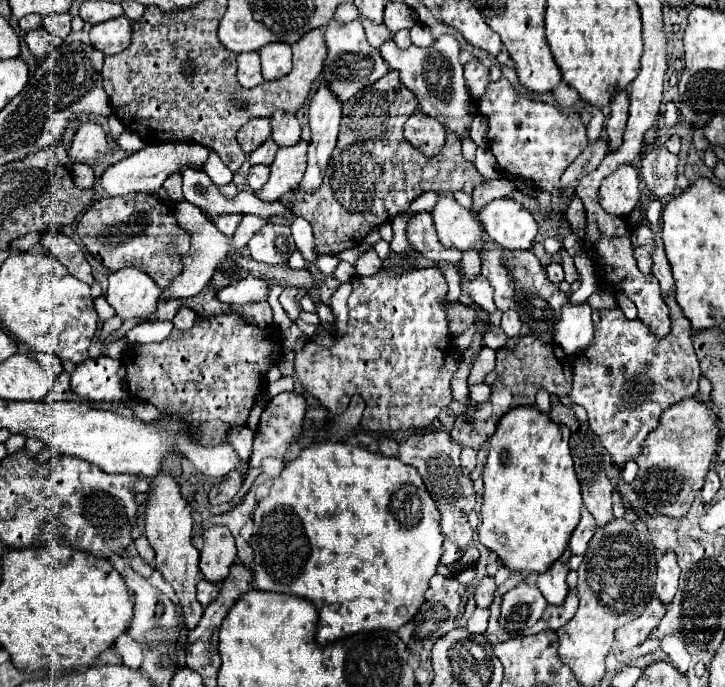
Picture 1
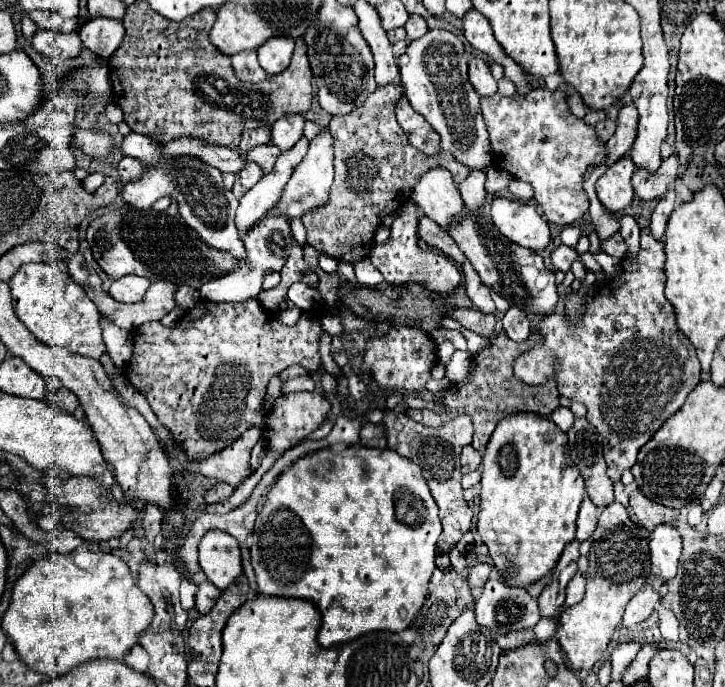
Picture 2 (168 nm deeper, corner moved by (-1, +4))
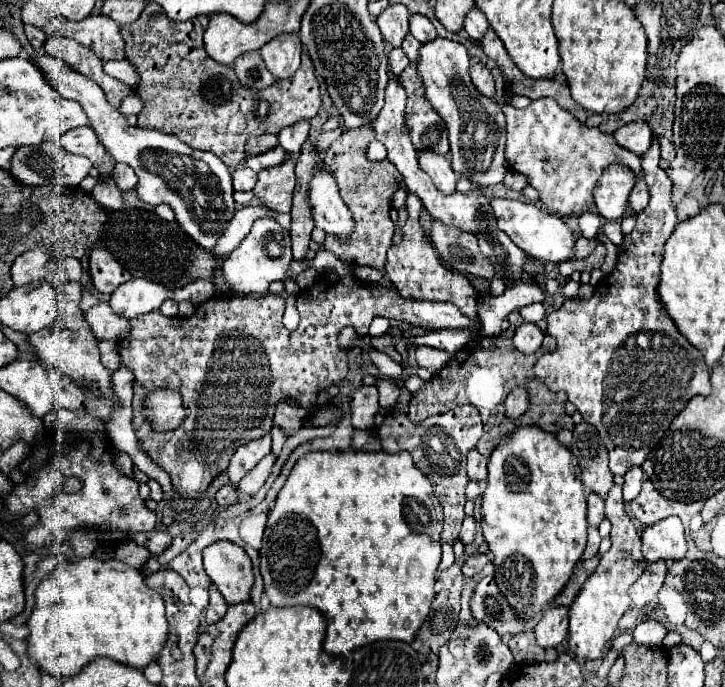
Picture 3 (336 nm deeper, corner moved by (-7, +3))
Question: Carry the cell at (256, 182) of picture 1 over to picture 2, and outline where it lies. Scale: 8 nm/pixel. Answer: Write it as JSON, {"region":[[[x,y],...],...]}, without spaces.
{"region":[[[249,162],[249,164],[239,172],[239,182],[241,182],[241,186],[243,186],[245,190],[249,190],[249,188],[253,188],[253,186],[259,182],[261,176],[263,176],[261,168],[257,168],[255,162]]]}

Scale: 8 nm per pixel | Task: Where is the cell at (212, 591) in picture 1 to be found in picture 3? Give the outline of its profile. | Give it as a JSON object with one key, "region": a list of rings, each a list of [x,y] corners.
{"region":[[[211,585],[209,587],[209,605],[205,609],[205,621],[215,623],[215,621],[219,621],[219,617],[223,617],[225,611],[227,611],[227,601],[223,601],[223,595]]]}

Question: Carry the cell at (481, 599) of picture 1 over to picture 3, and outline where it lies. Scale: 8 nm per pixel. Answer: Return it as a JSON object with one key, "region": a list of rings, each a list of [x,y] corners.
{"region":[[[481,553],[467,557],[465,563],[463,563],[463,575],[465,575],[465,577],[475,577],[477,573],[483,571],[483,567],[485,567],[487,563],[489,563],[487,555],[481,555]]]}

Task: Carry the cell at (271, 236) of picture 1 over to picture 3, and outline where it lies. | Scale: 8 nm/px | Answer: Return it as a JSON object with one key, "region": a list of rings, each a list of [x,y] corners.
{"region":[[[257,219],[251,233],[243,239],[243,243],[223,261],[223,279],[227,283],[229,293],[243,295],[243,297],[261,297],[269,293],[269,285],[273,281],[289,281],[293,279],[299,289],[309,289],[315,285],[319,273],[317,271],[305,271],[301,275],[289,275],[289,263],[293,261],[291,253],[291,239],[289,231],[283,229],[275,219]]]}

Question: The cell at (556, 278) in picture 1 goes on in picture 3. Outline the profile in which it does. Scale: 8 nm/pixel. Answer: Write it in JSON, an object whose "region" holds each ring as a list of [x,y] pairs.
{"region":[[[579,237],[579,239],[575,241],[575,253],[573,253],[571,259],[585,259],[585,257],[589,257],[591,251],[595,249],[595,245],[597,245],[597,239]]]}

